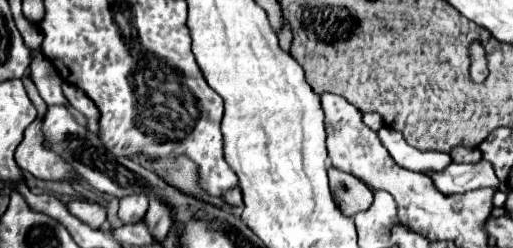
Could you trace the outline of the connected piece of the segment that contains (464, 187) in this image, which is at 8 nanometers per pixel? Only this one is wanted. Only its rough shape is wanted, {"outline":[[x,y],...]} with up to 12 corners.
{"outline":[[451,163],[429,175],[445,193],[467,193],[495,185],[493,165]]}

